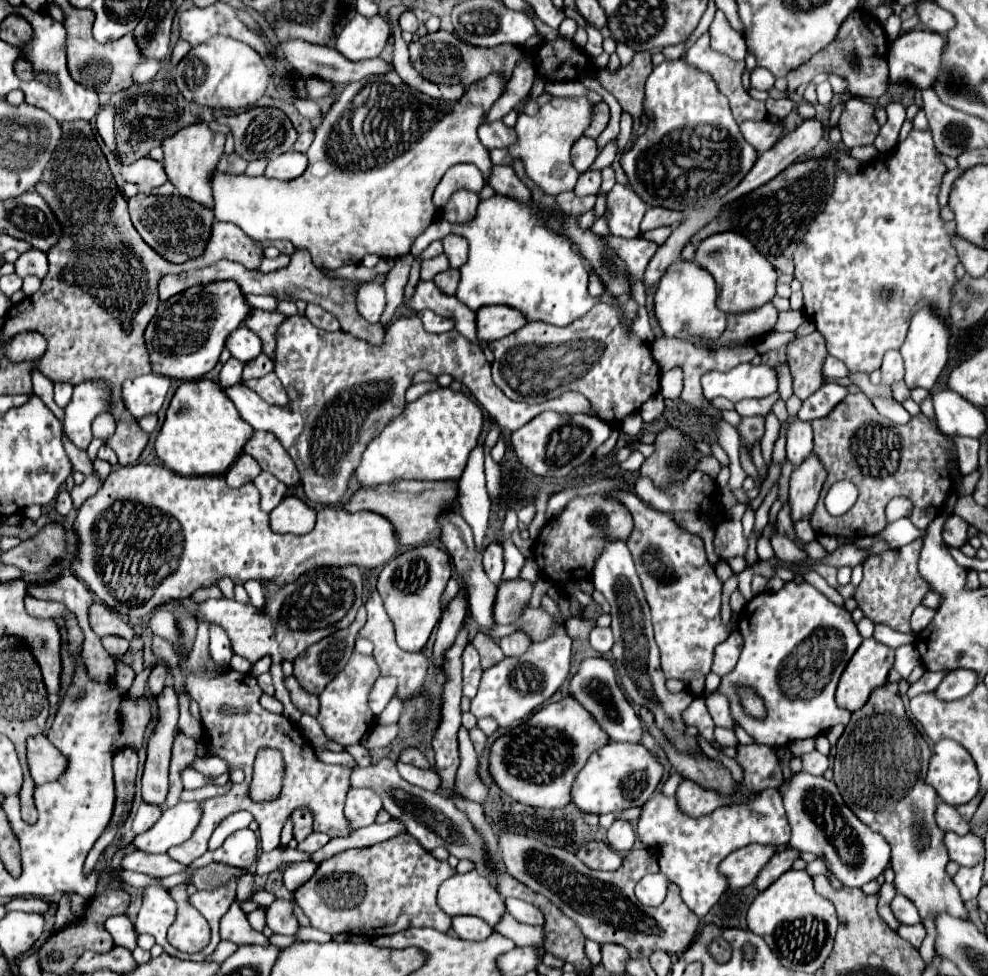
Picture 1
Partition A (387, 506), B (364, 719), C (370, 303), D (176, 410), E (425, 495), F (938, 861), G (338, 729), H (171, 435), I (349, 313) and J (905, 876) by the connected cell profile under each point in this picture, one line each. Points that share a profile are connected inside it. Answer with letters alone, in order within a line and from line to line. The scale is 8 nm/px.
A E
B G
C
D H
F J
I

